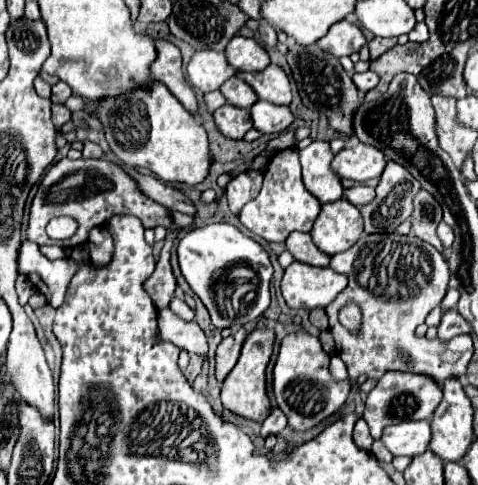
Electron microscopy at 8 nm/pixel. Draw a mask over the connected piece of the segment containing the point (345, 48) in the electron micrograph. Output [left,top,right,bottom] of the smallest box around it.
[318,21,366,57]

